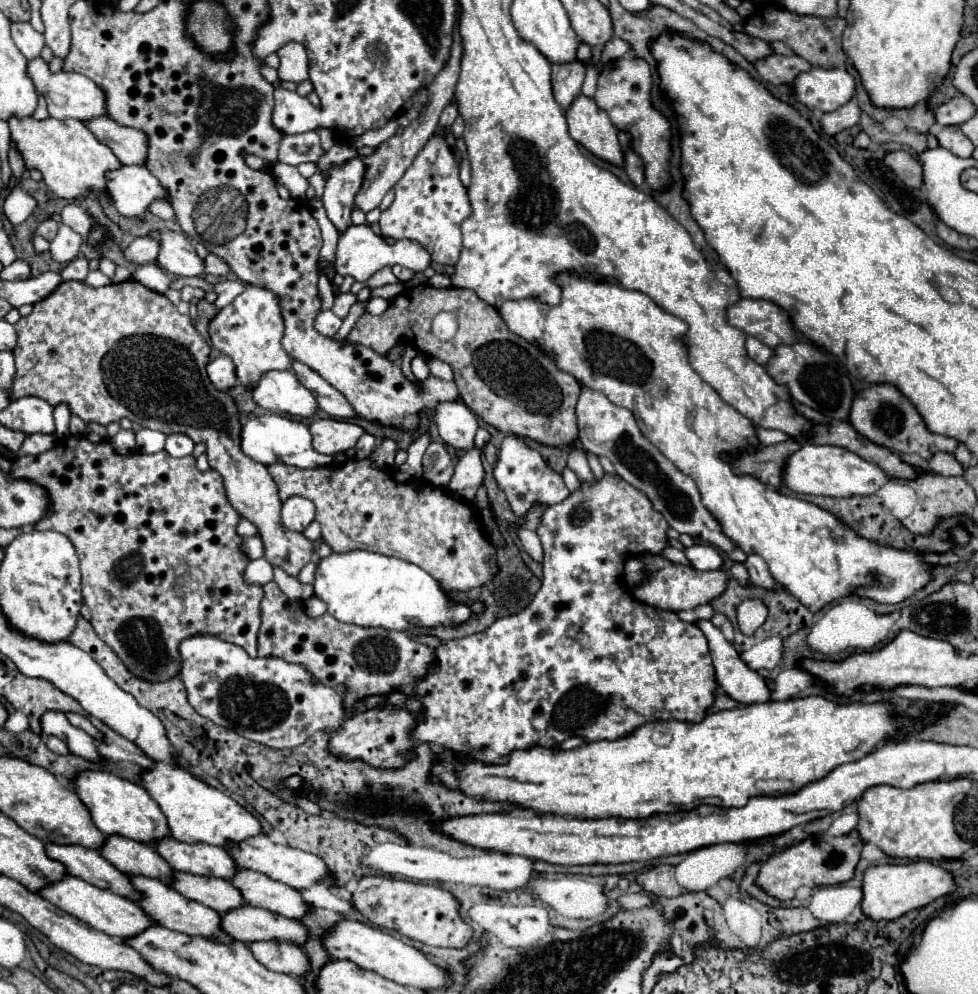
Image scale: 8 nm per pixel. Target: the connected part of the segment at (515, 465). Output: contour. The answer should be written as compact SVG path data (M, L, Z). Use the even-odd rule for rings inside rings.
M507 436L499 450L499 460L495 464L495 480L507 494L507 500L511 504L511 510L515 516L523 516L533 504L553 506L557 502L563 502L569 496L569 490L561 478L561 474L553 472L541 458L541 454L525 444L523 438Z

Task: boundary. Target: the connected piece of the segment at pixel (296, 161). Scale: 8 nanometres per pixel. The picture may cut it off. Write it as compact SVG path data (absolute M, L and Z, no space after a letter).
M305 132L295 136L283 136L279 144L279 162L299 166L303 162L313 162L323 156L323 148L317 132Z

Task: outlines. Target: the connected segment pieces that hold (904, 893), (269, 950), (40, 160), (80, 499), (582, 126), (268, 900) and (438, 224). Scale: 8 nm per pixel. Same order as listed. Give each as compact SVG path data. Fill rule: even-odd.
M917 860L909 864L869 866L863 874L861 908L863 908L863 914L871 920L897 920L899 916L915 908L923 908L931 904L933 900L955 892L955 888L957 886L955 886L953 876L941 866L935 866L927 860Z
M253 942L249 948L253 956L273 972L305 976L311 970L309 956L299 946L283 942Z
M11 118L11 140L17 144L17 150L25 158L25 166L37 168L43 174L43 182L49 190L65 200L85 198L89 192L105 192L107 194L107 178L105 174L121 168L123 164L117 160L113 150L107 144L101 144L89 132L89 128L81 120L35 120L35 118Z
M69 436L69 438L59 440L55 444L55 448L47 450L45 454L15 458L13 468L11 468L11 478L29 480L29 482L39 484L41 488L47 490L51 506L49 506L47 514L33 528L35 530L55 530L55 532L65 534L71 542L75 542L73 546L75 546L77 556L81 560L83 598L85 598L85 604L87 604L89 614L91 614L91 624L93 624L97 636L119 656L119 660L125 664L125 668L133 676L137 676L139 680L145 680L145 682L165 682L165 680L177 678L179 672L181 672L179 644L181 644L181 640L185 640L189 636L199 636L199 634L221 636L221 640L245 648L245 652L249 656L257 656L257 632L259 632L259 624L261 624L259 604L261 604L261 598L263 598L263 588L261 586L249 586L249 584L243 582L243 570L247 566L247 558L239 550L243 538L235 532L235 526L241 520L241 516L229 504L229 500L225 496L225 488L223 488L223 478L215 470L199 472L193 456L173 458L165 450L161 450L157 454L133 452L129 456L119 456L111 448L109 442L91 444L85 436Z
M577 96L565 116L569 122L569 134L577 144L613 166L623 166L625 158L621 156L617 128L593 98Z
M241 868L231 882L235 888L241 890L249 906L265 908L291 920L301 920L313 908L295 888L273 880L261 872Z
M435 134L417 154L405 176L395 184L395 202L381 214L381 238L415 240L431 254L437 264L453 266L461 252L461 222L471 214L467 190L459 180L459 162L445 138Z

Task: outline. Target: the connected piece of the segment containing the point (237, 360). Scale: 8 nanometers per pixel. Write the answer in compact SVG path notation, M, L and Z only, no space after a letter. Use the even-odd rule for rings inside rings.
M247 286L245 292L239 294L233 304L219 310L215 320L209 324L213 346L233 360L237 378L247 390L255 388L257 380L261 380L269 370L291 370L293 360L281 346L283 330L285 324L277 296L257 286Z

